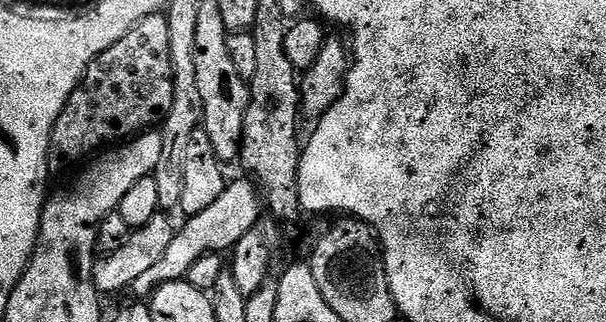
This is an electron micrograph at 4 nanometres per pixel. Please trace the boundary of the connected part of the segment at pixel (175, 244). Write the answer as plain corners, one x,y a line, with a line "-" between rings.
250,179
246,181
231,180
226,186
224,195
212,203
200,215
192,215
183,220
183,225
175,232
172,243
168,246
168,251
164,251
164,259
159,259
132,287
135,298
146,299
151,293
155,293
164,283
181,281
186,278
192,263
196,263
205,253
216,253
219,255
233,250
235,245
252,231
255,225
259,224
261,213
264,213
263,206
260,204
260,193
256,188
255,182

